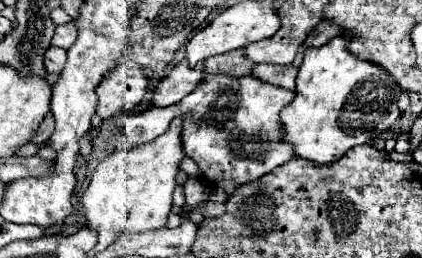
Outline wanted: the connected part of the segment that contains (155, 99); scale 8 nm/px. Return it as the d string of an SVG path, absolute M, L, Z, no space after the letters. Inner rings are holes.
M183 60L157 84L151 96L151 104L159 108L177 104L187 94L191 94L201 80L203 80L203 62L199 62L195 68L189 68L187 60Z

